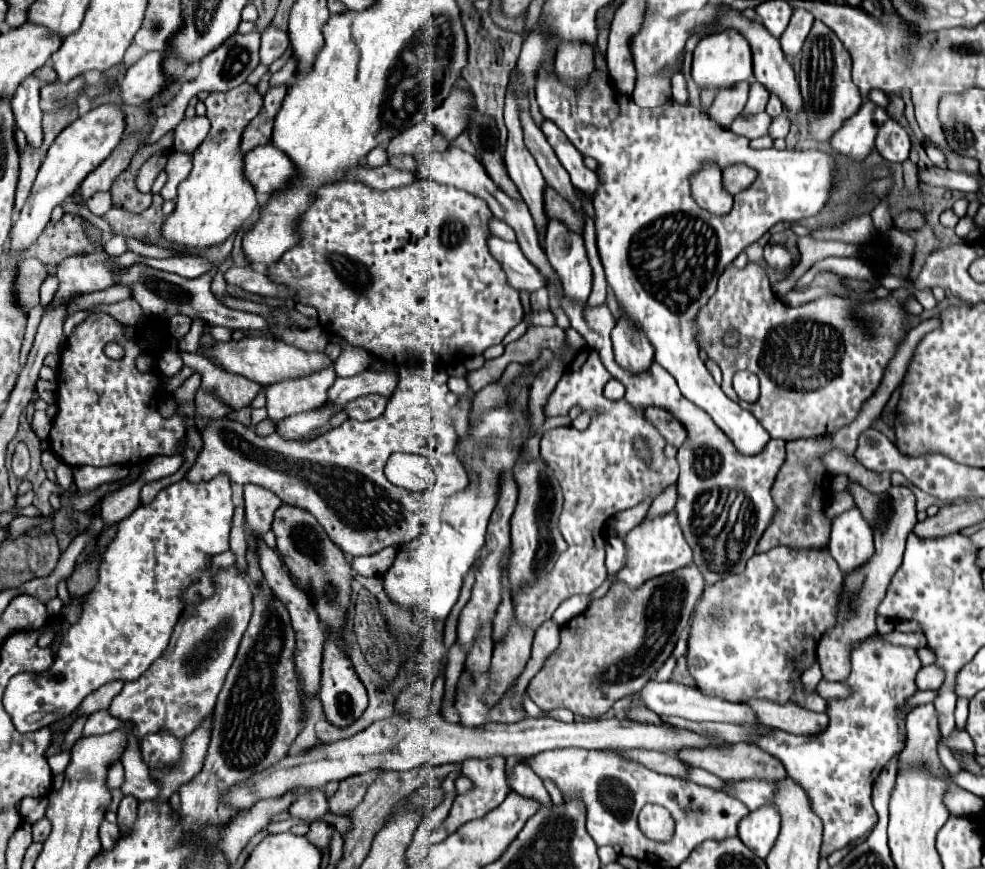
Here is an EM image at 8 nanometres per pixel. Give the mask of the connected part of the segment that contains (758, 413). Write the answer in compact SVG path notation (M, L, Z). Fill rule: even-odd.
M748 263L744 269L730 265L722 273L716 293L696 317L700 325L698 341L706 355L722 369L722 391L732 401L738 401L732 389L734 373L748 369L758 375L758 401L740 401L740 407L748 409L772 439L794 441L818 437L850 423L862 403L880 385L888 361L906 335L906 311L900 305L904 297L910 297L910 293L898 289L892 297L874 303L818 297L800 307L788 307L780 299L776 303L776 295L770 291L770 281L762 267L756 263ZM854 311L860 311L864 325L856 321ZM730 327L740 335L734 347L722 343L722 335Z

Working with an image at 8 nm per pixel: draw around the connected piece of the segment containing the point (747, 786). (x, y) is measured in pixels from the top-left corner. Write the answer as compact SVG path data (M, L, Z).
M750 779L750 781L728 781L728 793L736 799L740 799L750 811L756 811L762 805L772 805L774 803L774 795L778 791L776 783L768 783L768 781L758 781L758 779Z

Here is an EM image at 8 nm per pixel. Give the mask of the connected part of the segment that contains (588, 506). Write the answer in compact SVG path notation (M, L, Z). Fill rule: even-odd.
M586 347L568 365L548 399L547 416L566 415L572 405L580 405L588 409L598 409L598 417L592 419L590 427L585 431L578 431L571 425L559 427L546 432L540 441L540 457L560 479L564 507L558 519L558 527L564 541L568 543L568 551L558 557L554 569L546 577L536 579L528 587L522 585L512 595L514 623L510 625L502 641L494 645L494 655L490 663L490 673L494 675L494 695L486 699L488 703L498 703L498 699L506 695L506 689L524 671L530 659L534 631L552 617L558 605L572 595L588 595L604 583L604 525L608 523L608 519L612 519L612 515L618 511L638 505L648 495L658 497L664 487L678 479L678 463L676 459L668 459L664 455L666 441L652 423L646 423L644 411L634 411L634 407L626 403L626 399L612 401L604 397L604 385L610 381L610 377L612 375L602 365L598 353ZM636 435L642 435L650 441L650 451L654 455L652 465L644 465L642 461L638 461L636 453L632 451L632 439Z

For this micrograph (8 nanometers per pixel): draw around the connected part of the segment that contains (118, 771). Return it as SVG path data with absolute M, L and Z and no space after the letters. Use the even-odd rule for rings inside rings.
M120 761L114 762L108 771L107 785L110 789L119 789L124 783L124 769Z

